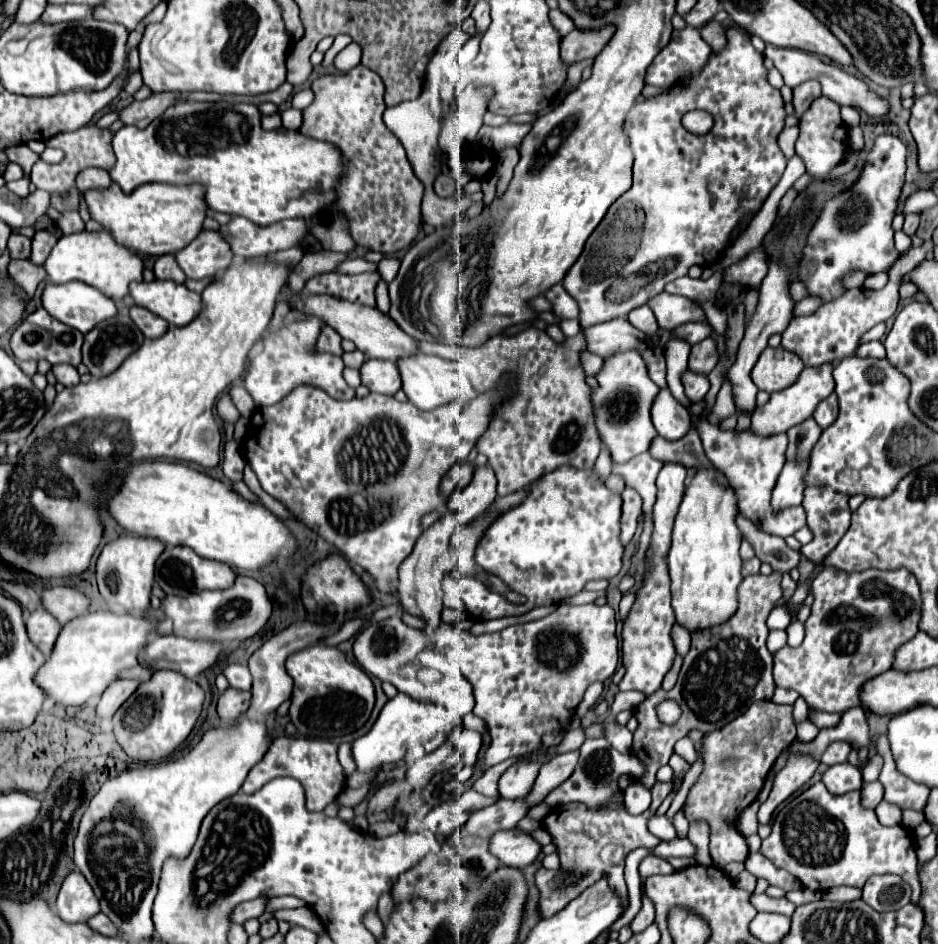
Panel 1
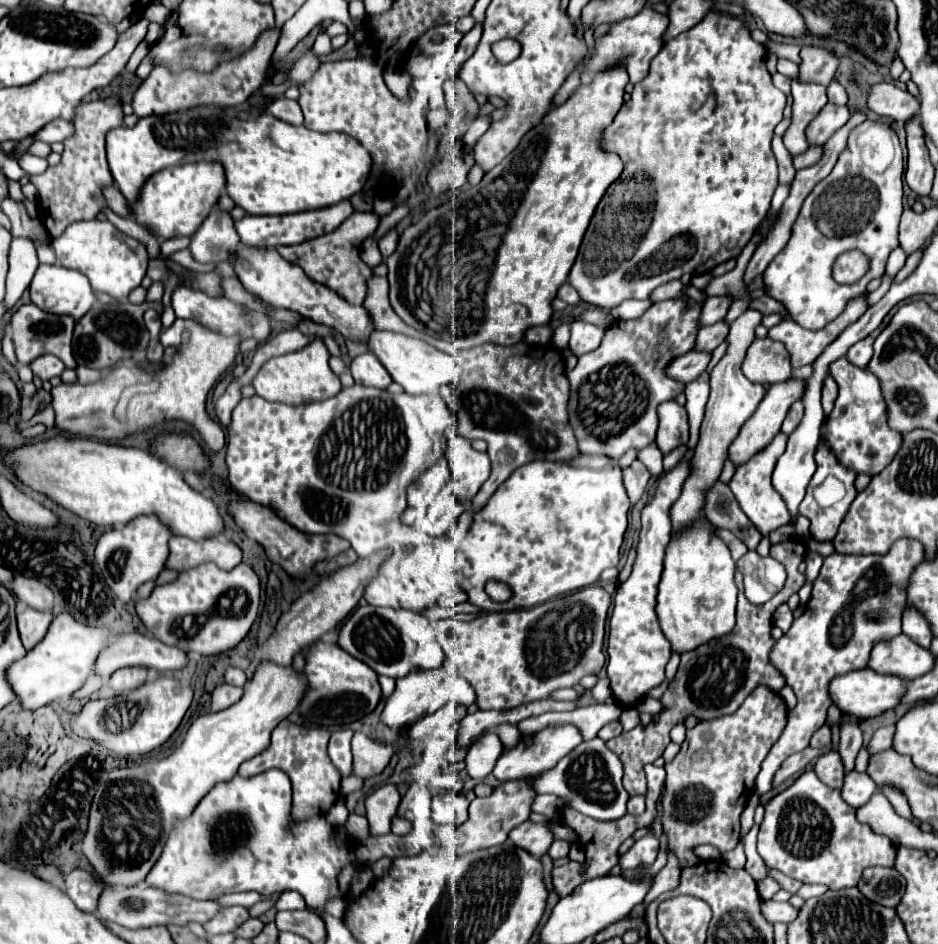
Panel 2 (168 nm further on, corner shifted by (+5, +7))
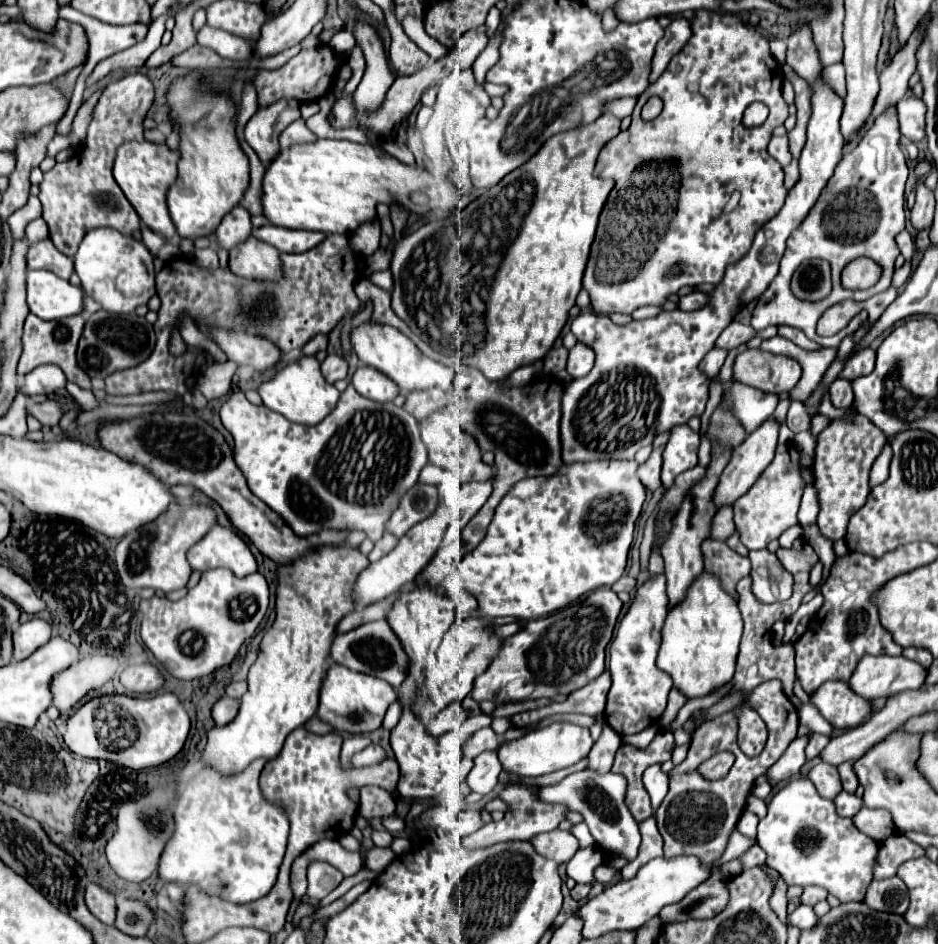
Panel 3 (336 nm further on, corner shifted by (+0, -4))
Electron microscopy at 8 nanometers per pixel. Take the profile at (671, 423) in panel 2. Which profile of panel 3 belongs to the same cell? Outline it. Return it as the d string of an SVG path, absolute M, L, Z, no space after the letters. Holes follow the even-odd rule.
M687 424L675 426L671 430L671 438L663 452L663 472L661 472L663 488L671 488L675 476L697 466L699 442L701 436L693 432Z

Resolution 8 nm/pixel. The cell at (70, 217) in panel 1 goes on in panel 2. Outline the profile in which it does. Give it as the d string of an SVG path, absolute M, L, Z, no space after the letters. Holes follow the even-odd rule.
M118 97L82 103L74 119L74 135L64 141L62 161L56 167L48 167L44 173L30 177L30 181L40 191L40 201L38 201L40 221L44 223L44 227L52 237L62 235L70 223L94 219L96 213L102 211L102 207L106 207L100 189L104 185L114 183L114 179L106 163L104 137L112 127L122 125L122 117L124 115Z

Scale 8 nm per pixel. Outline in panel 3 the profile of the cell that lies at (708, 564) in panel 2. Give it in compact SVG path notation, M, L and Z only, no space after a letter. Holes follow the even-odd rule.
M703 572L699 580L695 580L695 588L687 592L687 600L671 608L667 614L657 668L671 676L673 688L677 688L687 700L705 698L733 680L741 632L743 620L735 600L719 588L715 576Z

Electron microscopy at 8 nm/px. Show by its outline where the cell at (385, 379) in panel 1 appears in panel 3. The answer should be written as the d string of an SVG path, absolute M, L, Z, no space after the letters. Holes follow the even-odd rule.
M359 366L351 378L353 388L375 402L391 402L399 394L399 386L371 366Z

